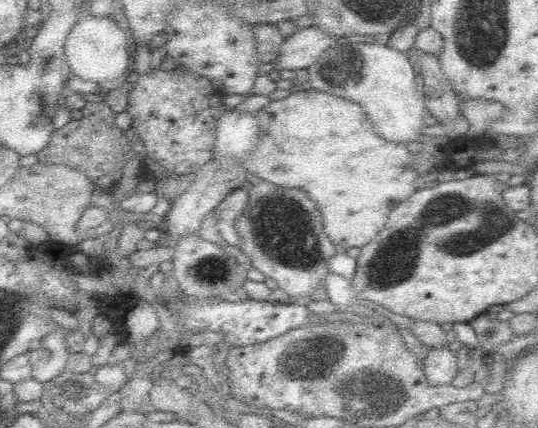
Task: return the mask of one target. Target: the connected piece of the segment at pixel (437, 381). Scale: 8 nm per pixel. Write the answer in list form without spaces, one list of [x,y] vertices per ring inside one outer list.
[[[449,344],[427,349],[421,366],[432,385],[450,384],[459,372],[457,346]]]

